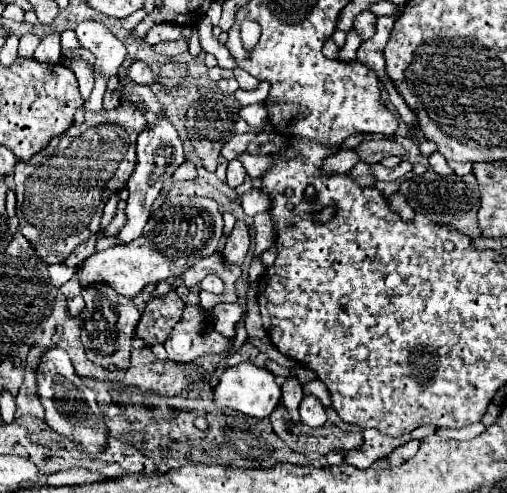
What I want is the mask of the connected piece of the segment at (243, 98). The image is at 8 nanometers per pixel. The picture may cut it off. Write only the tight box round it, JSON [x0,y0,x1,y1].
[234,82,268,106]

